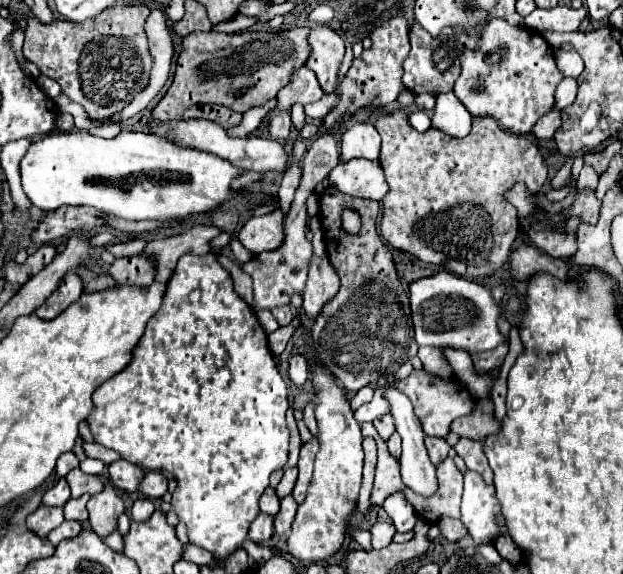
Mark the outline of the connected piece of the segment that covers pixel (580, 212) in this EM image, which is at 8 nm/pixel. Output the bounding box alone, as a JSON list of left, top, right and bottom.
[504,176,600,258]

